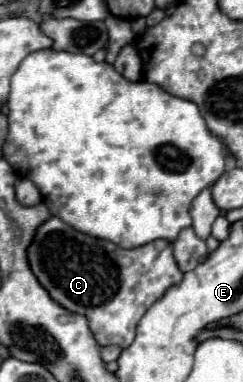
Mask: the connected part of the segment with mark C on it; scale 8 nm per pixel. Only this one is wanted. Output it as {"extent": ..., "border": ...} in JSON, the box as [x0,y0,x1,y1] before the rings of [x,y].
{"extent":[28,217,184,349],"border":[[[50,217],[40,225],[28,249],[28,259],[34,275],[48,289],[54,301],[64,305],[68,311],[86,315],[100,345],[118,345],[122,349],[132,345],[136,325],[150,305],[154,305],[168,287],[180,283],[184,277],[180,267],[176,271],[172,245],[164,239],[126,251],[110,241],[84,235],[62,223],[58,217]]]}

